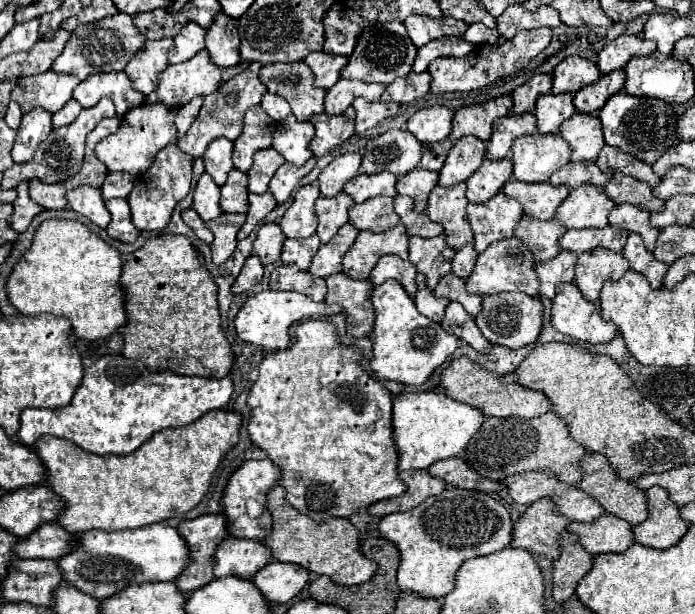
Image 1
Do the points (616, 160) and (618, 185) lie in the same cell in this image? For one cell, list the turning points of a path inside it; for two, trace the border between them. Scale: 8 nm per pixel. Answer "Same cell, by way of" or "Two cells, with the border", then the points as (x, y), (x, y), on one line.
Two cells, with the border (611, 174), (615, 175), (621, 173), (625, 176), (632, 176), (633, 178), (640, 180), (641, 182), (646, 182), (649, 185), (649, 188), (652, 189)

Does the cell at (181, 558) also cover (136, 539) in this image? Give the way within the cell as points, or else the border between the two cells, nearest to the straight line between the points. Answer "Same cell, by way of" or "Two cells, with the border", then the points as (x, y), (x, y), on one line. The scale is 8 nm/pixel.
Same cell, by way of (153, 547), (135, 543)

